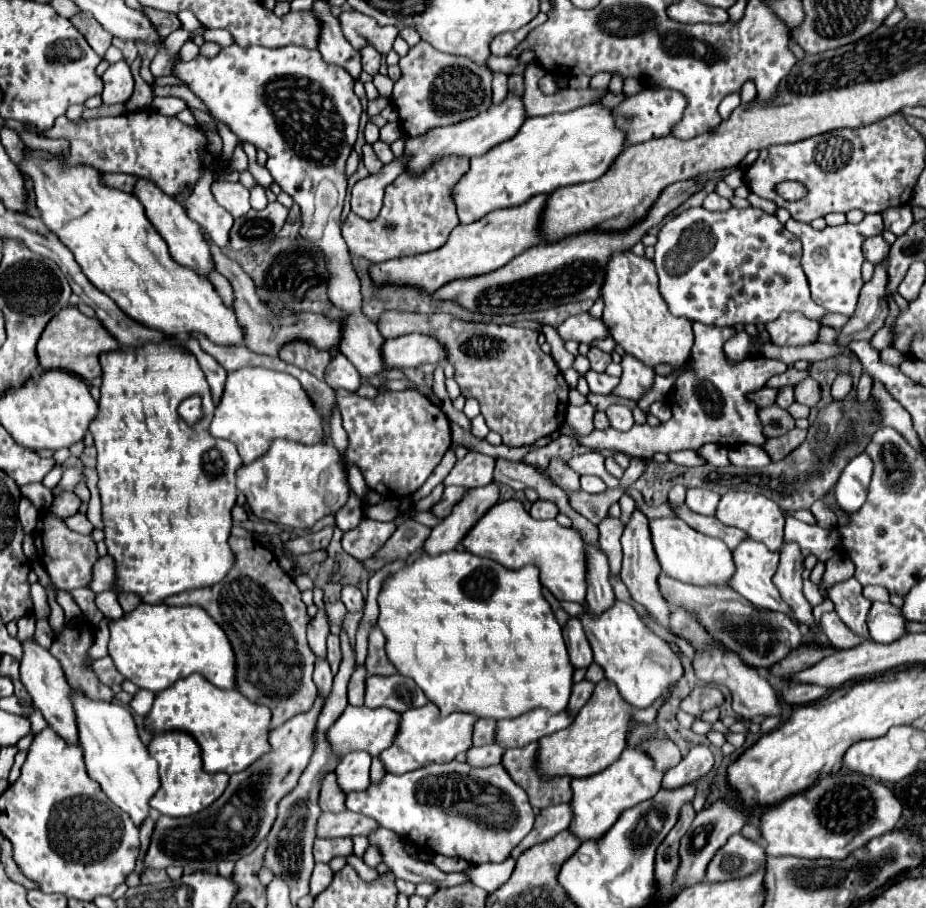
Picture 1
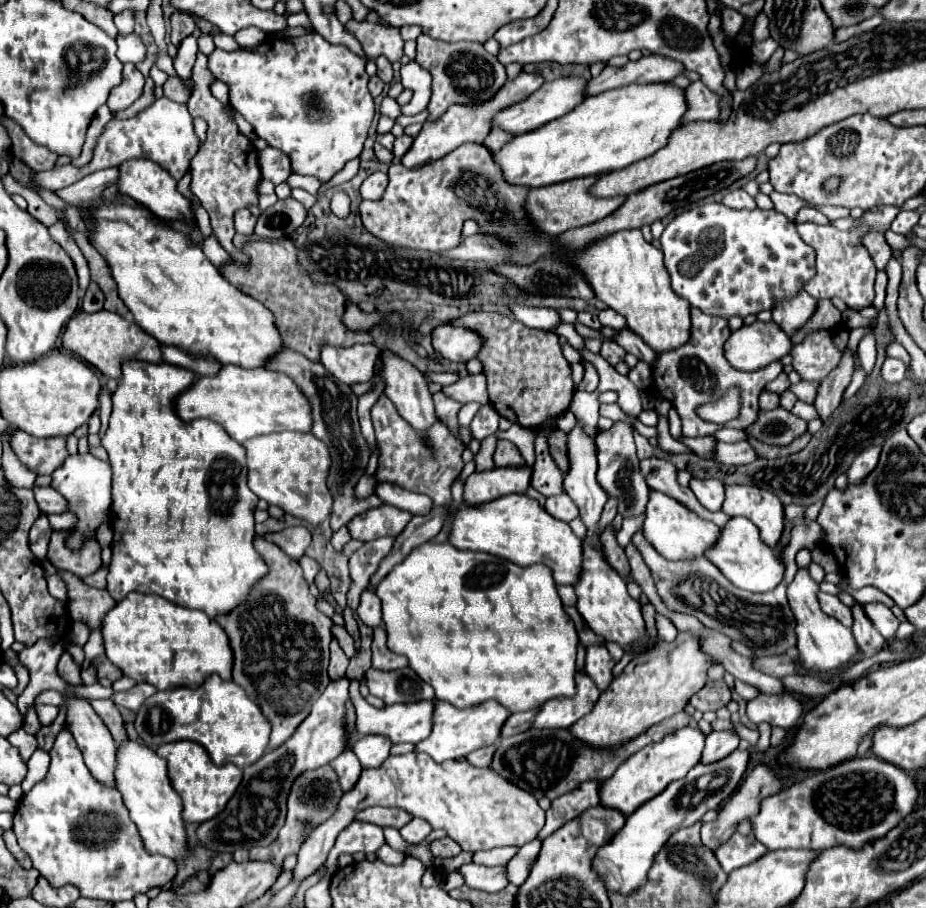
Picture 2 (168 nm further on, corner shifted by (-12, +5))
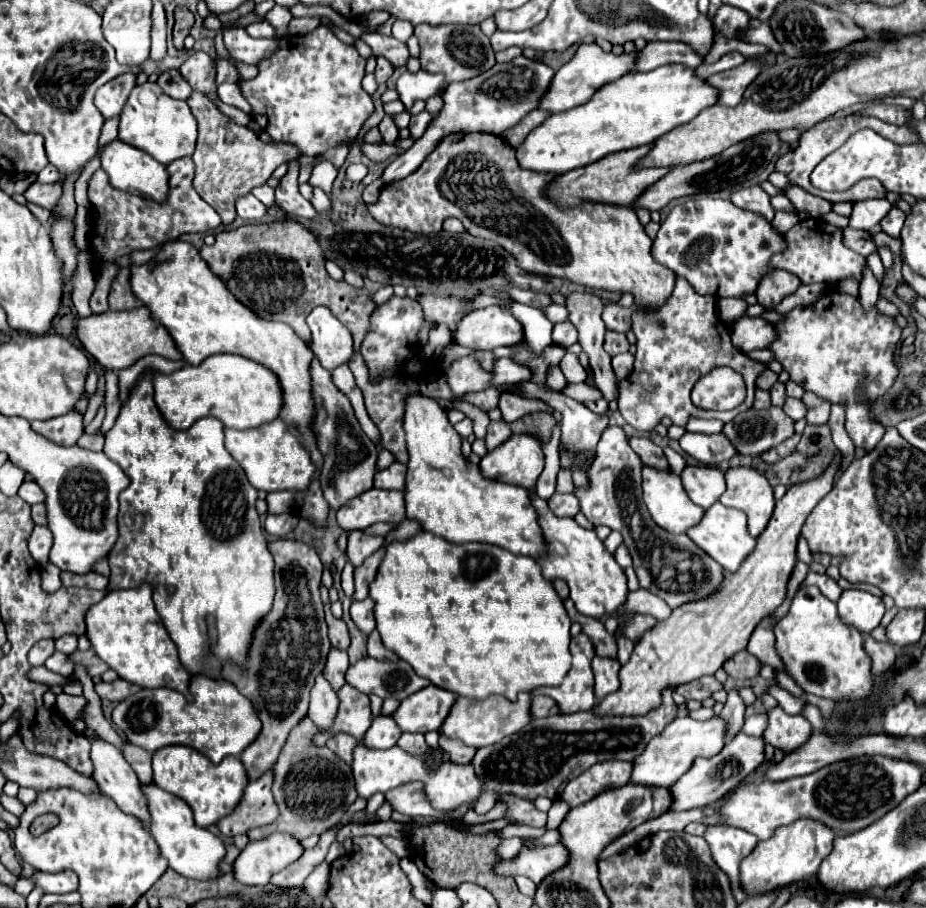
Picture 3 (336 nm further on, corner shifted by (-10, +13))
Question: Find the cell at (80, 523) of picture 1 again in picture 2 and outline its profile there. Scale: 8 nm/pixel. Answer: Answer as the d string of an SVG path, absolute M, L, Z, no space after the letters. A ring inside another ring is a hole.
M63 512L63 514L49 514L49 522L53 530L71 530L71 526L75 526L77 518L71 512Z

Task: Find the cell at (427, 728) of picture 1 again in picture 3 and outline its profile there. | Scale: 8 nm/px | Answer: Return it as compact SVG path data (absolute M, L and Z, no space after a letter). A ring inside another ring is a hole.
M519 694L515 702L509 702L507 698L485 698L481 702L473 702L471 698L459 698L445 724L441 726L441 732L445 732L449 738L459 738L467 746L491 746L493 742L501 742L501 738L509 734L517 734L523 726L531 722L529 718L529 698L531 694Z

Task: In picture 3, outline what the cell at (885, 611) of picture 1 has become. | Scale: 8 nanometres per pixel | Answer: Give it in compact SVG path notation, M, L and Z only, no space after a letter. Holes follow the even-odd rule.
M845 590L839 598L837 612L839 612L839 618L847 626L857 628L863 634L869 634L873 628L879 626L883 614L885 614L885 606L883 606L881 598L877 598L869 592Z

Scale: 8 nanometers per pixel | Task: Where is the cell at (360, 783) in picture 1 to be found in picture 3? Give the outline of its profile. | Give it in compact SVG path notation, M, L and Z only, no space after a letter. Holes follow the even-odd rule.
M377 716L373 718L371 728L365 732L363 742L367 748L389 748L397 744L401 734L403 732L397 722L393 722L393 716Z

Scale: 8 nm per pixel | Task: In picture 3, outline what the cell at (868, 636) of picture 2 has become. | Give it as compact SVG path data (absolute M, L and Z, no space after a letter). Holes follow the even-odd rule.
M867 636L865 638L865 652L871 656L871 660L873 660L873 672L877 676L885 676L895 666L897 652L887 642L875 642L871 636Z

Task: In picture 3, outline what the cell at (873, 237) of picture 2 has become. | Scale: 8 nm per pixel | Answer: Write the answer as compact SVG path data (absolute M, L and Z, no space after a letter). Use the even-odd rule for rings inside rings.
M845 228L843 230L843 238L845 238L845 246L849 246L853 252L857 252L861 256L869 256L871 252L877 250L877 246L871 242L869 232L865 232L865 230Z

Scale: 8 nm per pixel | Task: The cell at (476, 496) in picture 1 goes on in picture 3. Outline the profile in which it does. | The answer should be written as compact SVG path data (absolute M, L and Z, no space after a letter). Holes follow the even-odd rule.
M513 434L497 450L481 458L481 472L487 478L499 478L521 488L533 488L543 472L543 450L537 438L529 434Z

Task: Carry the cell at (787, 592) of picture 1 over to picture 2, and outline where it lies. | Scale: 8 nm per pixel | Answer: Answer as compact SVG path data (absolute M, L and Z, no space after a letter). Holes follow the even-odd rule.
M799 568L791 586L787 586L789 606L795 614L797 626L797 650L799 650L799 664L805 672L811 674L837 674L841 668L853 664L857 660L857 642L853 638L851 628L845 628L835 618L827 616L817 600L819 584L809 576L807 568Z

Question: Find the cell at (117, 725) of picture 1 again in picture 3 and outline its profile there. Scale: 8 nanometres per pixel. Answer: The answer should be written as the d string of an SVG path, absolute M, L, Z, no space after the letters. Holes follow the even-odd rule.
M155 784L145 786L143 788L147 802L149 802L149 812L151 812L151 824L149 824L149 832L155 838L161 856L167 858L169 868L173 868L175 872L179 872L185 878L193 878L193 880L217 880L223 876L219 864L225 858L225 844L219 836L215 836L213 832L197 826L193 822L193 814L191 808L177 796L167 794L165 790L157 788Z

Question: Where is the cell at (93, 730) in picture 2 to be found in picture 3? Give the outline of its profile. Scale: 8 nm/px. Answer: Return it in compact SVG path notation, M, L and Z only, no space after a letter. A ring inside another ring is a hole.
M93 740L91 744L91 760L95 764L93 780L99 784L99 790L109 796L119 810L133 814L147 828L149 806L137 774L133 774L133 768L125 762L123 754L115 746L107 744L105 740Z

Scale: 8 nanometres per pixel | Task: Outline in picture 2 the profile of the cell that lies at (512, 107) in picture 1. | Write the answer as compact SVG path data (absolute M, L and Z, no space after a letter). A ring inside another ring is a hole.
M569 76L569 78L557 78L553 82L545 82L539 90L535 90L533 94L529 94L527 98L523 98L521 102L515 102L513 106L507 106L503 110L499 110L493 118L493 128L501 128L513 136L519 136L523 132L531 132L547 122L551 122L553 118L559 118L563 114L567 114L569 110L573 110L585 96L583 96L583 88L585 88L585 80L579 76Z

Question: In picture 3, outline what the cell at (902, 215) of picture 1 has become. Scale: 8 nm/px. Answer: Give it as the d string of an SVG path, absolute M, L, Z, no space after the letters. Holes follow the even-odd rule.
M891 208L889 214L881 220L881 228L891 238L899 238L899 232L903 228L903 222L905 222L905 214L901 210L897 210L897 208Z

